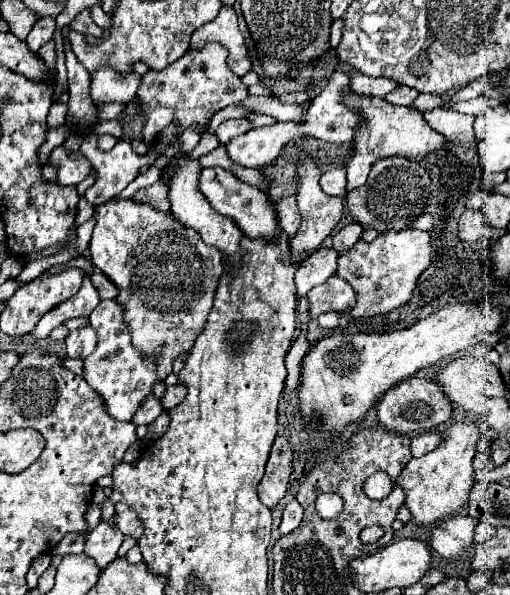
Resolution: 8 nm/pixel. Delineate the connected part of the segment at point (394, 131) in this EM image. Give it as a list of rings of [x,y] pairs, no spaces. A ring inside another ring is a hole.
[[[355,92],[343,94],[343,104],[347,108],[357,110],[363,118],[363,126],[359,126],[353,136],[355,154],[353,154],[351,162],[347,164],[345,192],[351,192],[351,190],[363,186],[371,164],[383,156],[397,156],[397,154],[425,156],[425,154],[431,154],[431,150],[441,150],[443,136],[437,130],[429,128],[427,122],[423,120],[423,116],[417,114],[417,110],[411,110],[407,106],[393,106],[393,104],[385,102],[383,98],[369,98],[369,96],[361,96]]]

